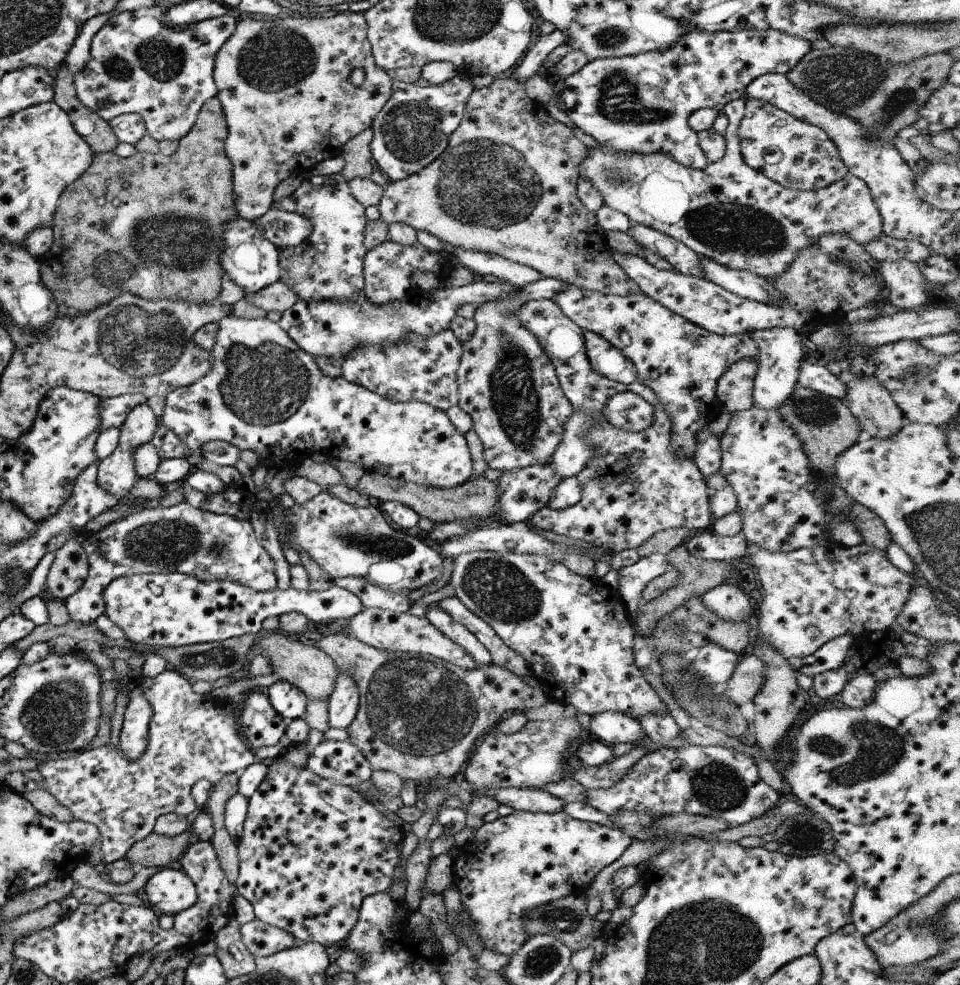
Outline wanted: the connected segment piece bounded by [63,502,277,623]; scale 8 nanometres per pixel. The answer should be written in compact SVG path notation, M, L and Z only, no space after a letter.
M184 502L170 506L170 508L136 508L134 512L126 514L124 518L104 526L102 530L92 534L85 533L85 540L80 540L84 552L88 554L88 578L80 586L78 592L64 600L71 621L92 622L105 614L104 590L110 582L122 577L149 573L183 573L198 580L222 580L248 586L256 591L272 591L277 589L276 564L270 552L260 544L254 528L249 520L204 512Z

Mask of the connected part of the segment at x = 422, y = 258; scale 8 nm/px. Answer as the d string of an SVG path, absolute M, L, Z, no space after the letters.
M392 240L376 246L372 251L368 251L364 264L362 265L362 281L364 282L364 293L366 298L370 298L374 304L386 304L390 300L400 300L410 288L410 276L420 270L422 272L432 272L439 278L446 277L455 267L452 254L449 248L446 252L432 252L418 242L416 246L402 246Z

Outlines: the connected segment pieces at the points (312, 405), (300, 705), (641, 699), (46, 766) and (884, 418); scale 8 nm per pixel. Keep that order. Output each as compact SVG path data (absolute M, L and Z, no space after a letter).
M228 314L224 316L222 320L216 322L219 328L216 335L216 343L214 348L210 352L212 356L212 370L202 376L200 380L192 382L190 386L179 387L177 390L170 392L166 397L164 411L160 425L164 425L167 429L174 432L182 439L182 443L186 444L190 453L186 460L192 464L195 468L196 463L204 459L204 444L206 442L212 442L212 440L218 440L218 442L226 442L232 444L236 448L243 450L252 450L258 454L259 464L266 466L268 470L275 468L278 470L292 468L295 469L302 460L309 459L316 451L320 451L324 454L331 455L334 459L346 460L346 462L356 462L358 466L366 468L366 472L376 472L383 476L390 476L391 478L406 480L406 482L412 482L413 484L422 484L422 486L428 486L431 488L454 488L454 486L462 486L464 482L468 482L472 478L472 458L469 452L468 444L465 436L456 430L452 422L450 422L446 412L434 408L432 404L426 404L426 402L420 402L420 400L410 400L409 402L398 402L388 400L388 398L379 396L375 392L370 392L366 388L359 386L358 384L345 380L342 376L340 378L330 378L326 374L322 374L322 370L318 368L316 360L310 354L307 354L299 348L294 340L290 339L288 332L280 328L280 324L272 322L267 317L263 318L238 318L234 314Z
M279 679L268 688L269 700L278 715L286 721L303 717L307 708L306 694L287 682Z
M468 552L456 556L450 584L455 596L483 622L486 622L503 644L520 654L550 700L572 705L590 717L614 710L632 718L646 714L668 714L658 692L642 676L635 664L632 647L634 628L628 608L615 586L600 578L582 578L563 563L536 554Z
M171 668L156 678L142 676L140 688L152 704L153 716L149 725L148 748L138 756L138 760L128 760L120 746L114 747L109 743L74 754L40 758L40 764L36 767L43 778L42 788L50 792L62 806L66 806L74 818L92 824L100 832L103 869L116 860L124 859L134 842L153 834L160 816L176 812L181 816L192 817L199 810L191 794L196 782L205 779L214 786L222 780L221 776L243 773L256 757L246 744L246 738L240 734L237 723L243 697L226 704L220 699L198 695L192 690L192 683Z
M848 374L843 375L843 379L846 383L846 396L841 401L858 420L863 437L884 439L898 434L898 430L902 428L905 421L892 394L880 382L876 382L876 378L870 378L870 376L866 378L866 376Z

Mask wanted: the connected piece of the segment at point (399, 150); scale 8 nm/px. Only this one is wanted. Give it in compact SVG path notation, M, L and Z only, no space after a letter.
M457 74L447 82L431 86L417 86L400 82L393 76L392 96L371 126L373 138L370 152L375 168L390 182L397 182L420 172L432 164L448 146L450 136L460 126L468 98L476 88L470 78Z

